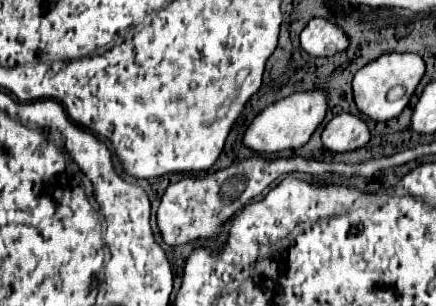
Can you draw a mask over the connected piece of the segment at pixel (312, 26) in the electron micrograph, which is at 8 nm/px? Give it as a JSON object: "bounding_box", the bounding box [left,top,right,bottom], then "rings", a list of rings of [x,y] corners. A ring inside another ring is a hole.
{"bounding_box":[301,17,349,57],"rings":[[[323,17],[311,19],[301,33],[301,47],[313,57],[331,57],[345,51],[349,43],[347,33]]]}

